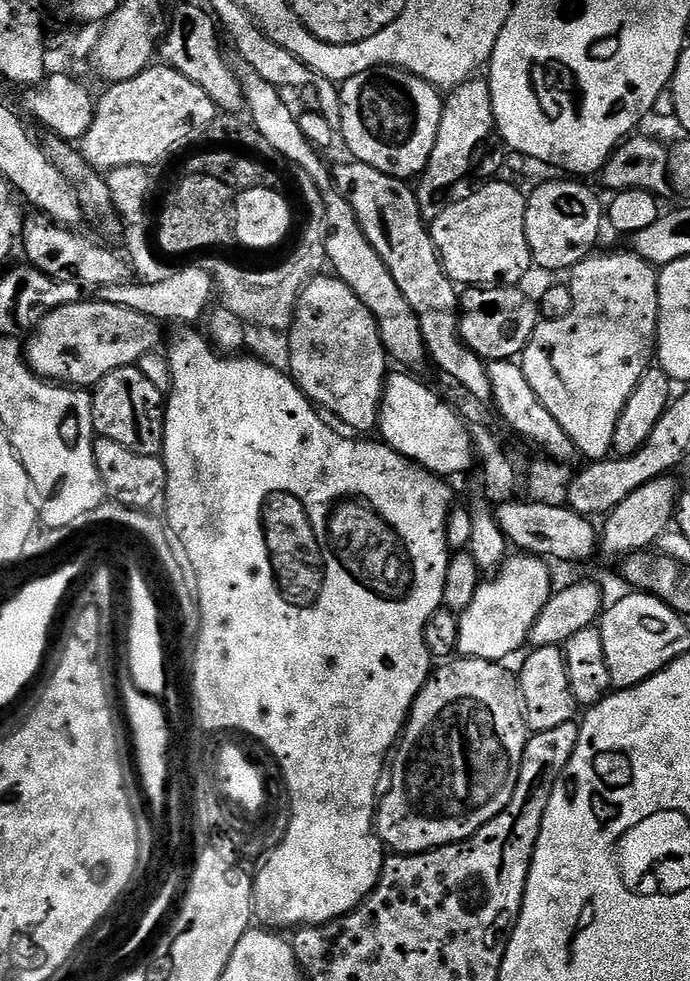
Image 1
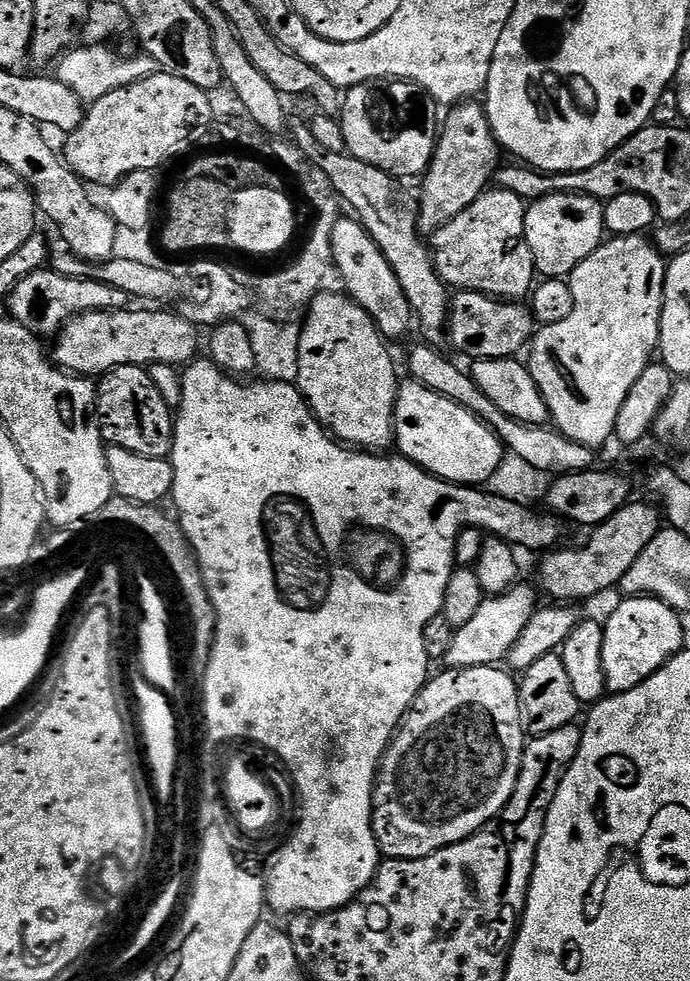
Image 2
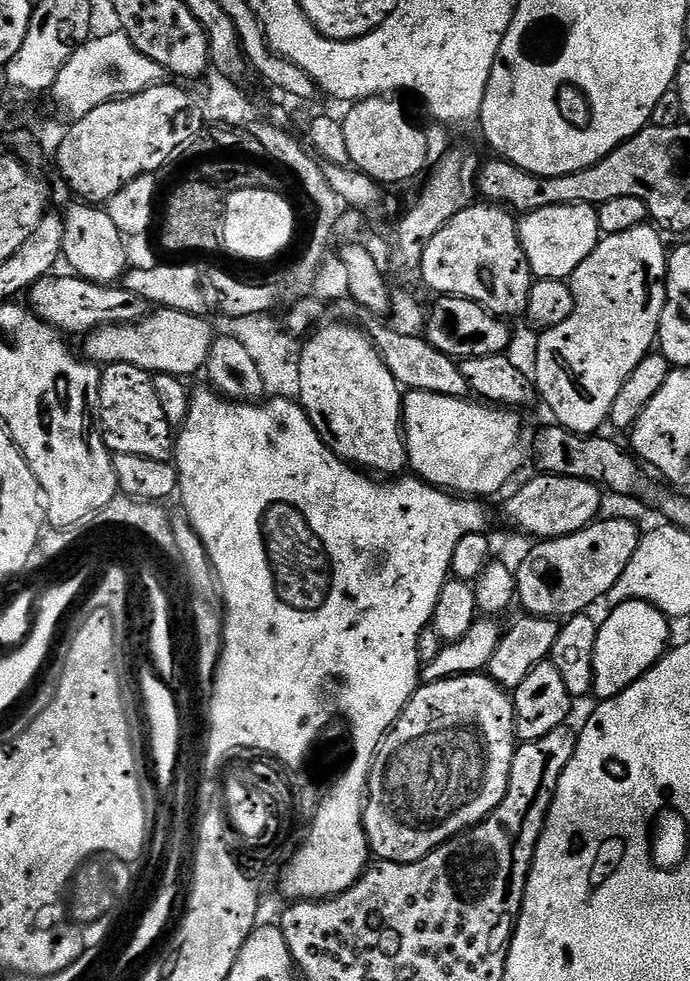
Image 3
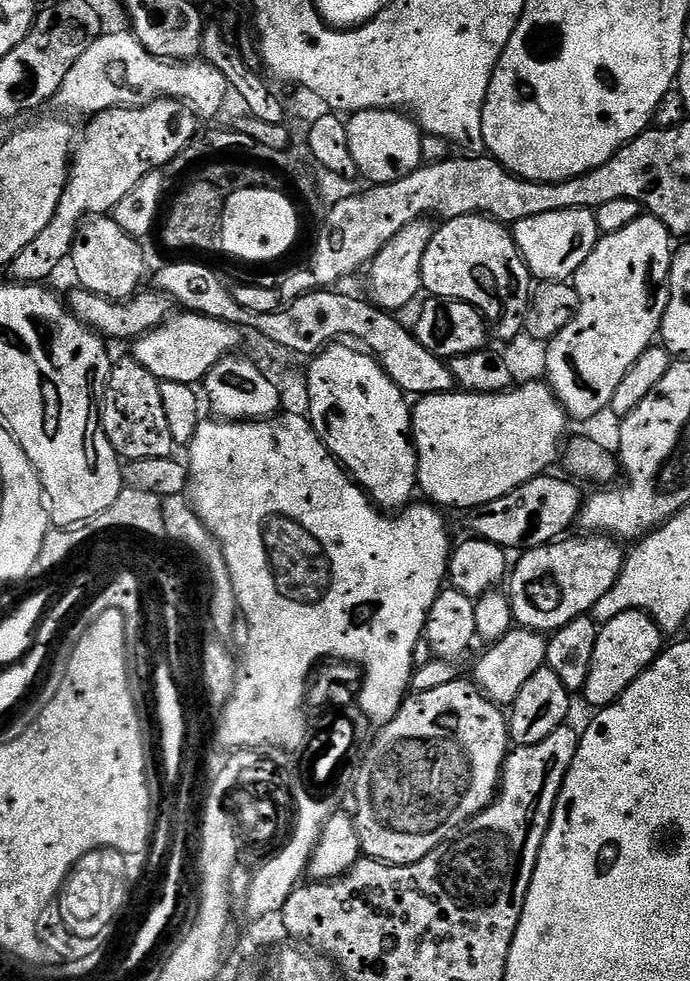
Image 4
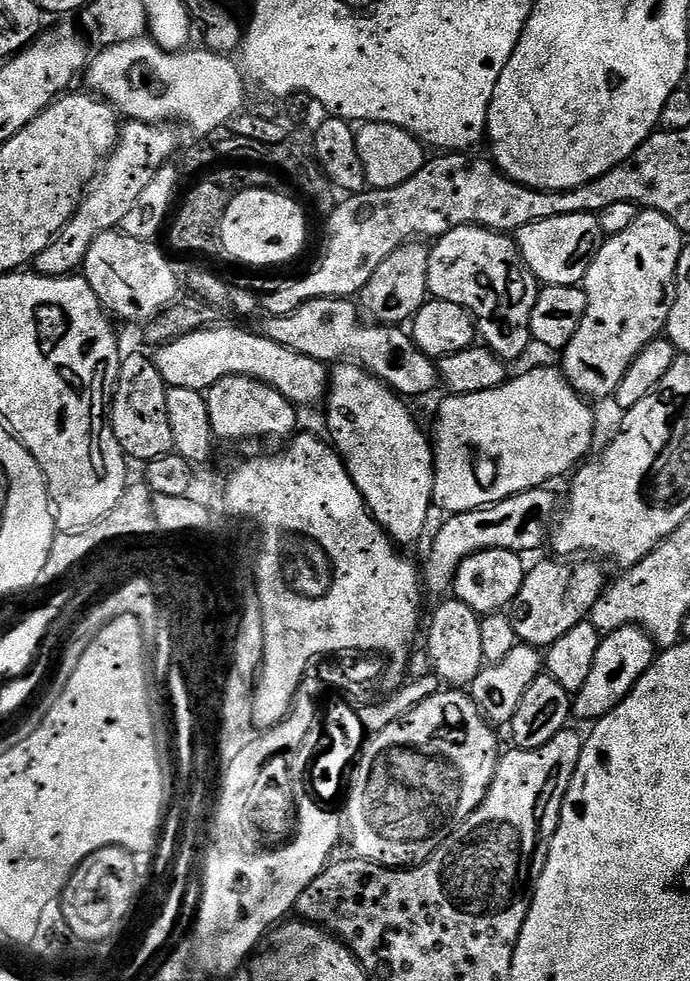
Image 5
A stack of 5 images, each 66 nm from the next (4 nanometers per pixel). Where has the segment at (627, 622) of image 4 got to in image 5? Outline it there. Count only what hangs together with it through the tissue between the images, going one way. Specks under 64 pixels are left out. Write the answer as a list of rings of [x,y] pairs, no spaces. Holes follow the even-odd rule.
[[[628,624],[607,633],[598,646],[598,654],[594,654],[594,666],[590,669],[590,678],[586,678],[586,686],[575,693],[572,701],[572,716],[575,719],[595,722],[600,720],[614,706],[621,704],[628,696],[628,691],[638,682],[640,675],[652,665],[658,655],[658,649],[653,644],[647,632]]]

